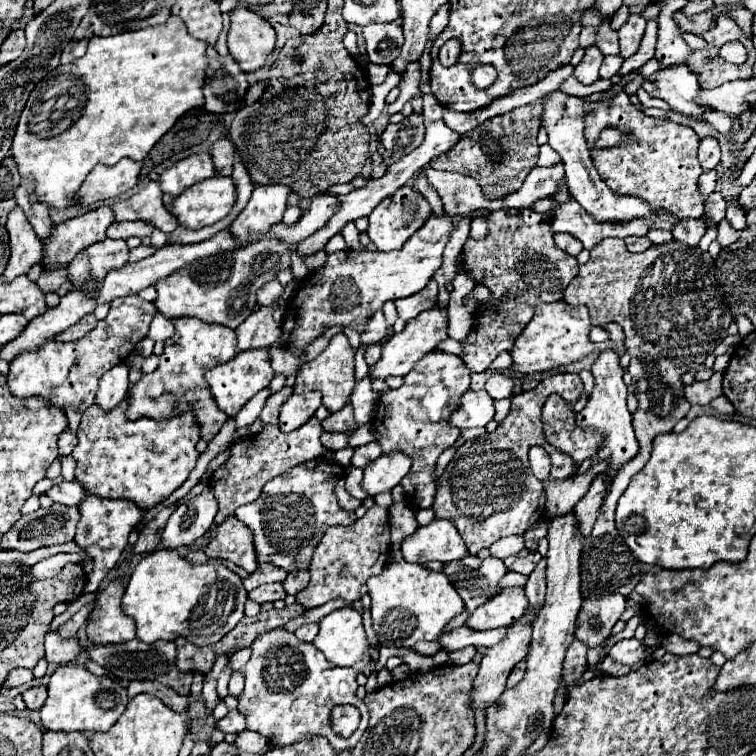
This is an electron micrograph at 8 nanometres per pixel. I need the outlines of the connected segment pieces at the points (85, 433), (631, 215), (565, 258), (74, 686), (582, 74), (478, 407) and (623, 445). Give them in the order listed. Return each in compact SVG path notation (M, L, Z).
M121 402L111 412L103 412L93 404L83 412L83 420L77 430L79 444L73 450L73 458L77 462L75 478L95 496L129 500L147 512L169 498L189 478L199 458L195 450L195 444L201 438L199 426L195 424L193 410L167 422L149 418L131 422L125 416L125 408L127 402Z
M551 92L545 96L545 110L543 110L543 128L549 134L549 146L555 148L565 164L565 180L567 180L567 188L571 192L571 196L599 222L601 220L621 220L631 222L635 218L641 220L649 220L651 228L659 228L659 230L673 230L673 226L677 224L677 220L671 214L655 214L647 202L643 202L641 198L633 198L633 196L617 196L599 176L597 168L593 166L591 158L589 158L589 148L587 148L587 140L583 136L583 128L585 128L585 116L589 112L589 108L593 106L593 102L585 102L583 98L575 98L575 96L567 96L563 92Z
M531 208L497 210L487 218L489 232L481 240L467 238L461 254L465 274L489 288L489 300L475 310L475 336L463 340L461 360L472 373L485 372L499 352L510 350L517 334L533 318L539 302L557 302L565 286L577 276L577 258L559 250L553 242L553 230L545 224L543 214Z
M59 666L49 676L49 698L45 706L39 710L41 724L45 730L61 730L61 732L107 732L123 714L129 698L127 690L109 678L93 676L85 666Z
M589 46L585 50L585 56L581 60L579 66L575 66L575 78L581 82L581 84L593 84L595 80L599 80L599 66L603 62L603 54L597 46Z
M469 390L463 394L461 406L457 408L457 412L453 412L451 424L457 426L459 430L487 426L493 420L493 416L495 416L493 398L489 398L485 390L479 390L479 392Z
M605 350L599 354L599 358L591 366L591 374L595 376L595 388L587 400L587 406L577 414L577 426L581 428L593 428L597 432L605 434L605 444L593 458L593 462L609 460L613 468L609 470L619 470L625 462L635 458L637 454L637 440L633 434L631 426L631 412L625 406L627 398L627 386L623 384L623 368L619 366L619 354L615 350Z

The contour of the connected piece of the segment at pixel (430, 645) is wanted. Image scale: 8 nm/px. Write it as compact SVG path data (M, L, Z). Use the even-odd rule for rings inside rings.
M419 642L419 644L411 646L411 650L415 650L421 656L435 656L437 652L443 650L443 644L439 644L439 642Z

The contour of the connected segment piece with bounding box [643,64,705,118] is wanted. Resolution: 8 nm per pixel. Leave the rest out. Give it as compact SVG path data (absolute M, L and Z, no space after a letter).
M683 64L663 68L651 74L649 78L645 78L643 88L651 98L665 100L675 112L681 112L693 118L701 118L701 114L705 112L693 102L699 94L697 74L689 72L689 68Z

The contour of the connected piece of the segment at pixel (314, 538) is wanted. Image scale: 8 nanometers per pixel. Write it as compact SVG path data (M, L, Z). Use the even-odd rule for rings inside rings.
M311 460L273 478L255 502L237 508L235 516L245 526L251 526L259 564L269 562L285 572L307 570L321 534L329 526L349 526L357 520L355 512L345 512L337 504L335 486L343 476L341 470L341 466L327 460Z

